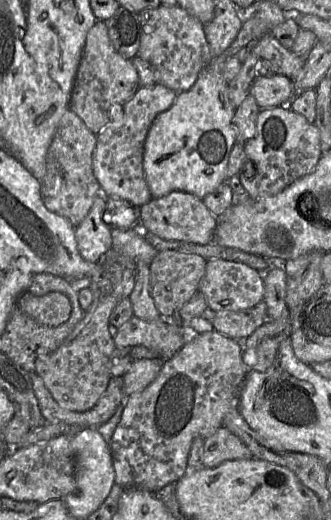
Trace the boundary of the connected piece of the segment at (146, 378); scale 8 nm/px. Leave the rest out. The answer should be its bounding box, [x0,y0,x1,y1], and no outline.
[122,358,163,397]

